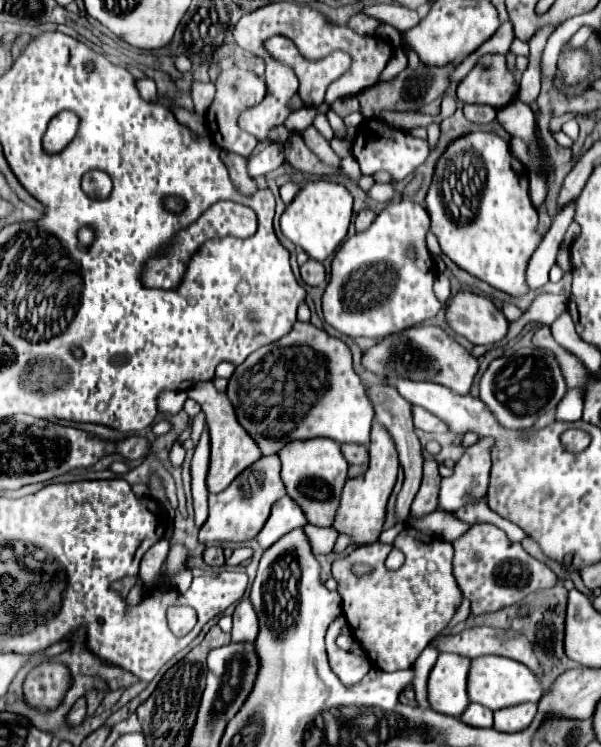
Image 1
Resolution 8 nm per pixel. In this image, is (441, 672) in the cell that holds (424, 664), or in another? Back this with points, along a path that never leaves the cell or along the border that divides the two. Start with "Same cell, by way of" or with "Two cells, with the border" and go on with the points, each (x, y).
Two cells, with the border (430, 708), (430, 704), (427, 700), (427, 682), (430, 671), (432, 670), (432, 667), (434, 667), (434, 665), (436, 664), (439, 654)

